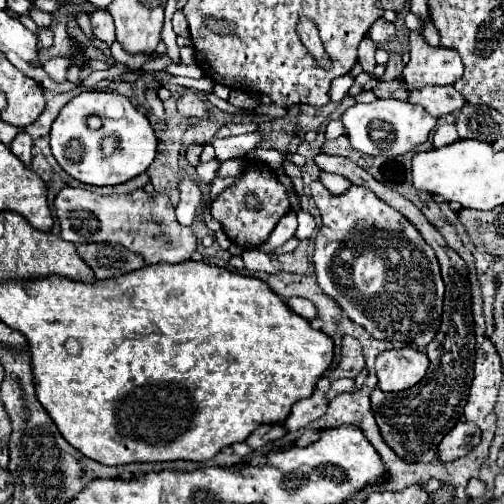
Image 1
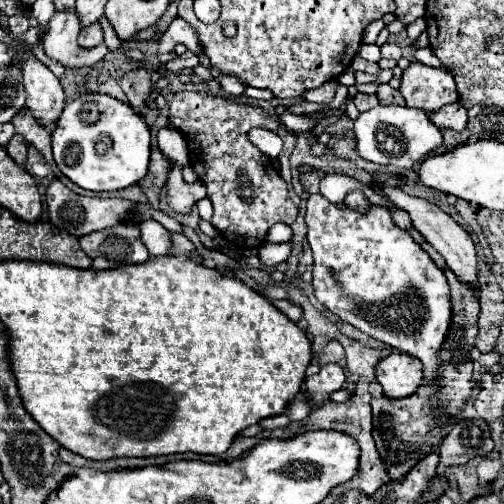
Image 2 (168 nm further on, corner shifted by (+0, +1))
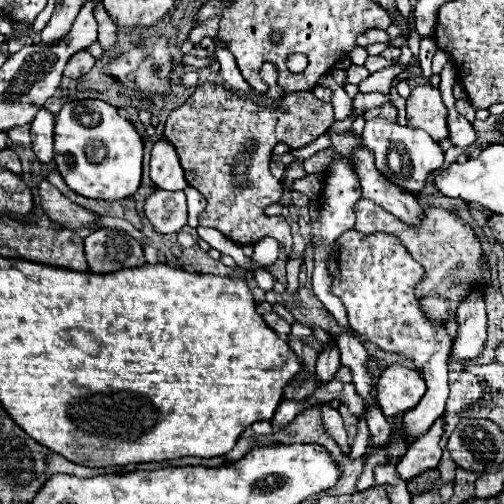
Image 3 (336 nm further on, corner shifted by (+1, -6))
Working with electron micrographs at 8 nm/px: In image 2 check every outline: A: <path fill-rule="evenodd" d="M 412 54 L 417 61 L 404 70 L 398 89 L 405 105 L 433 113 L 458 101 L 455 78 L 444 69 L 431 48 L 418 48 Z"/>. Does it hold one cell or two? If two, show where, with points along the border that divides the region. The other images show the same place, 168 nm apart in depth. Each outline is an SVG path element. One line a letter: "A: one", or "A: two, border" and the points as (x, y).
A: two, border (417, 61), (430, 66), (443, 69)

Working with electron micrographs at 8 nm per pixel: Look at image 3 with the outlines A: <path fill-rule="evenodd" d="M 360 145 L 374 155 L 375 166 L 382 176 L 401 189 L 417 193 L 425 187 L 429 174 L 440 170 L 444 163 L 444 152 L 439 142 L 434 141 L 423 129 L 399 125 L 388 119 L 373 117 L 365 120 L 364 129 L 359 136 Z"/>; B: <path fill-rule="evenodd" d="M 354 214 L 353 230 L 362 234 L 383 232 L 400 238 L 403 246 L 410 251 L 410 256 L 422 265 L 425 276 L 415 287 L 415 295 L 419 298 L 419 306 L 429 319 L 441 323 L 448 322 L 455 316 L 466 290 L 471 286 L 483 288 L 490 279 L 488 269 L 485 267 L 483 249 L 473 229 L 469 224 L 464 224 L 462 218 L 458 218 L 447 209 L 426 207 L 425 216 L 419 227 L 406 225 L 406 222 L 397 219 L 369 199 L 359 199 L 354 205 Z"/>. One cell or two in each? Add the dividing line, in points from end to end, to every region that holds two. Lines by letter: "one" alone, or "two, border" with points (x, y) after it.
A: one
B: one

